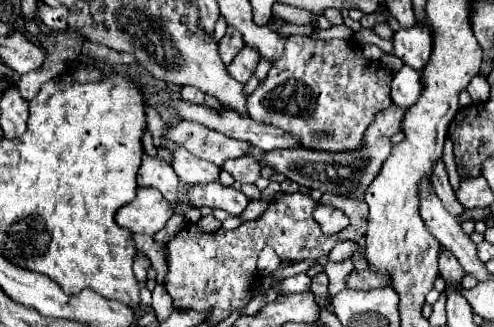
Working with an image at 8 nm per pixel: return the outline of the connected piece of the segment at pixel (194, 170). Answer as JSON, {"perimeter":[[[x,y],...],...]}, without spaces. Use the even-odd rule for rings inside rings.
{"perimeter":[[[172,123],[164,125],[164,133],[160,137],[162,147],[166,149],[166,153],[172,157],[172,167],[176,171],[176,175],[180,177],[180,181],[188,183],[188,185],[196,185],[196,183],[208,183],[208,181],[216,181],[220,169],[216,169],[216,165],[198,159],[196,155],[188,153],[182,145],[176,145],[174,141],[170,141],[166,137],[166,133],[172,129]]]}

